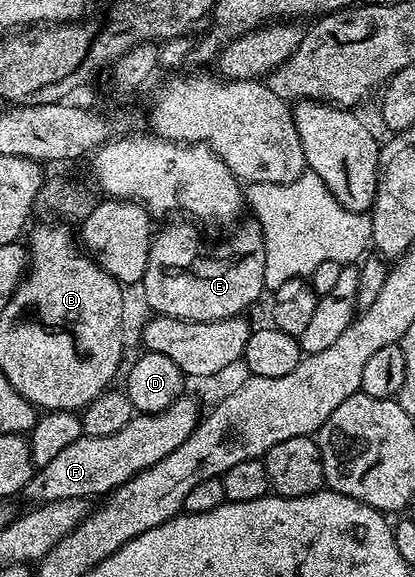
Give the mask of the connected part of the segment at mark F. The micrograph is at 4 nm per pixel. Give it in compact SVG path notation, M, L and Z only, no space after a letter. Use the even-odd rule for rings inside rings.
M182 396L178 400L174 400L174 404L170 404L170 408L157 414L137 413L130 420L130 424L126 424L126 428L114 432L114 436L94 436L93 438L85 436L74 444L68 445L59 456L54 456L54 460L50 460L50 464L39 467L33 473L31 480L24 485L23 497L28 497L32 504L43 504L58 500L70 500L71 498L91 499L92 494L100 494L99 496L111 494L117 486L126 484L131 478L138 476L138 472L150 468L150 464L158 464L158 460L162 460L162 456L170 456L170 452L174 452L174 448L178 448L178 444L184 443L195 432L196 425L202 420L202 410L200 414L199 404L188 397Z

